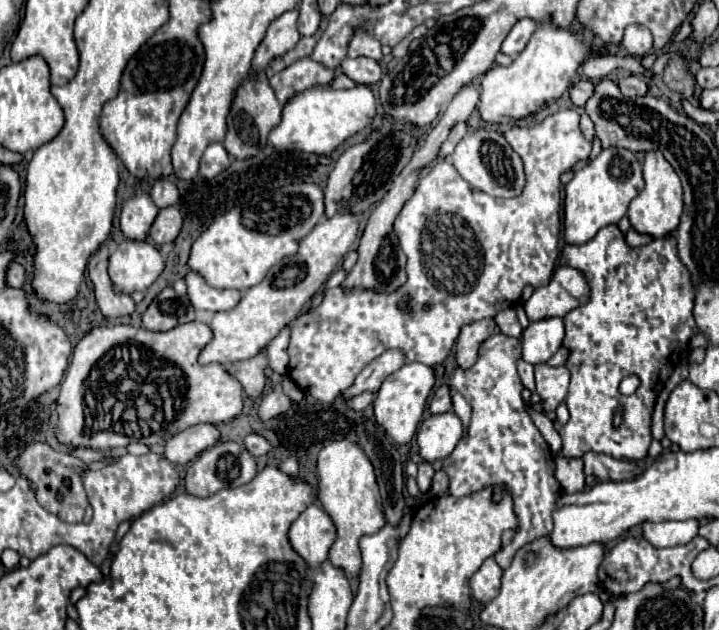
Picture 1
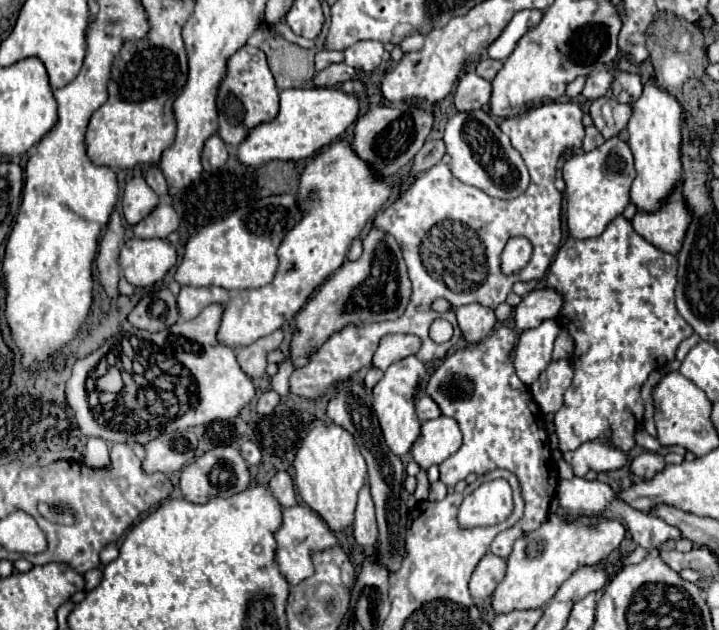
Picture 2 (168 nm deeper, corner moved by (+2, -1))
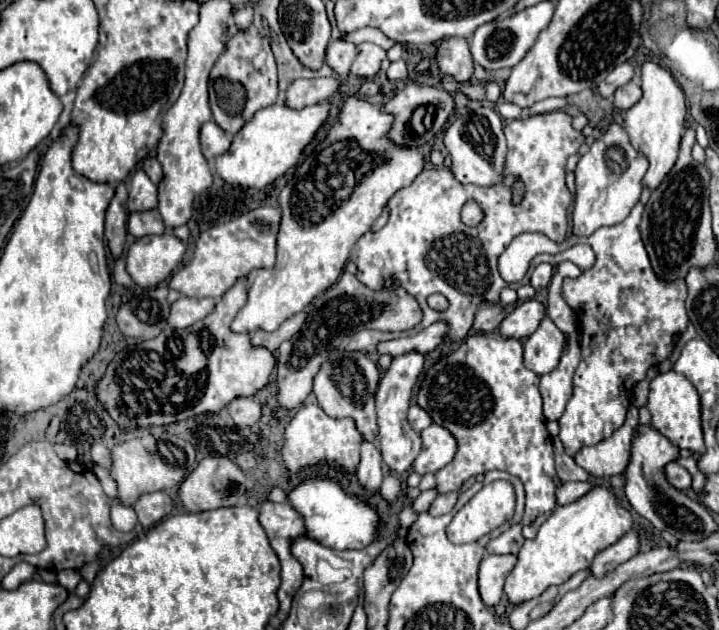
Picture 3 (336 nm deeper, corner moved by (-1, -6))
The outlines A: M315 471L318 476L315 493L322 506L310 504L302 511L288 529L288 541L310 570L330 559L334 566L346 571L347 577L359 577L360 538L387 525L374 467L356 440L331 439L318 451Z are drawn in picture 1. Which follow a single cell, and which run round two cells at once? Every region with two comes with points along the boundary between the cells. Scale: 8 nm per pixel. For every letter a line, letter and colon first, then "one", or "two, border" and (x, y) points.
A: two, border (321, 506), (332, 522), (336, 533), (329, 547), (329, 558)

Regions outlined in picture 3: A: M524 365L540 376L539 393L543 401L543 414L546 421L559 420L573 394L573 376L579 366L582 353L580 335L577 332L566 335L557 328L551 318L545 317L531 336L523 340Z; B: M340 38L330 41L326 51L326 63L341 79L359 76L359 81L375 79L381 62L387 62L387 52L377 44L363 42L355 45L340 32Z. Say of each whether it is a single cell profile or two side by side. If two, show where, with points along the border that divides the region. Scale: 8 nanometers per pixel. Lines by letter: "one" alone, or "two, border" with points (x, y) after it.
A: two, border (568, 335), (565, 351), (558, 359), (556, 366), (540, 376)
B: two, border (357, 45), (355, 55), (349, 67), (350, 75)

